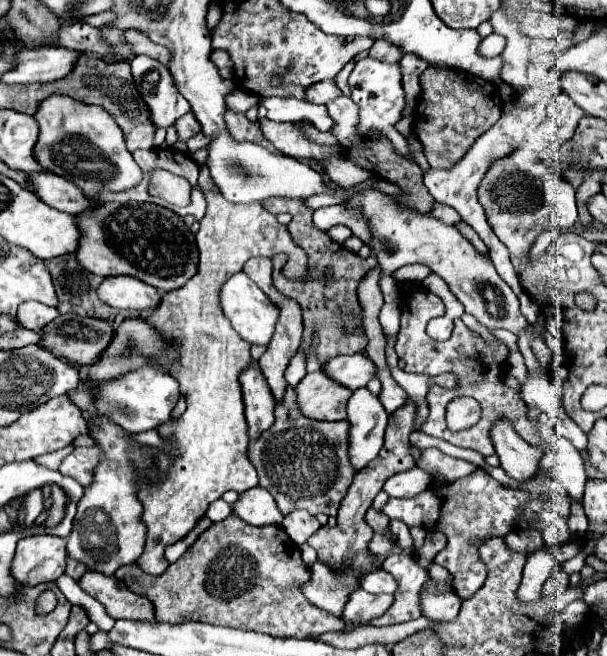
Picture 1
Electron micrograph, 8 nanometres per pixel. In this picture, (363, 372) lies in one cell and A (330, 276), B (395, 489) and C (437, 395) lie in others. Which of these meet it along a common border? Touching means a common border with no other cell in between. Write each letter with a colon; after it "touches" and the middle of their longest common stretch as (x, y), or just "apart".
A: touches (330, 360)
B: apart
C: apart

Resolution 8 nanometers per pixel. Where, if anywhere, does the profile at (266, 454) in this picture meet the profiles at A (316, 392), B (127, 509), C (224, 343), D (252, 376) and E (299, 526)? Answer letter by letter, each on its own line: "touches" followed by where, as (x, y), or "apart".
A: touches (311, 417)
B: apart
C: touches (252, 463)
D: touches (270, 426)
E: touches (302, 509)

